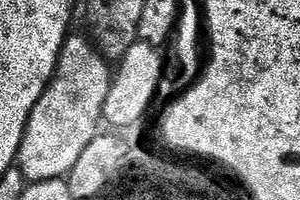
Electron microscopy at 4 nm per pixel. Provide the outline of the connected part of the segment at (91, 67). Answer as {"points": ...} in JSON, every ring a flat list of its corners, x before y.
{"points":[[67,37,58,57,54,79,44,96,40,96,36,108,32,108,24,140,18,149,16,166,22,169,27,183,65,178,70,173,72,164,80,160,84,148,88,148,100,133,111,77,111,63,99,54,97,45,89,37]]}

